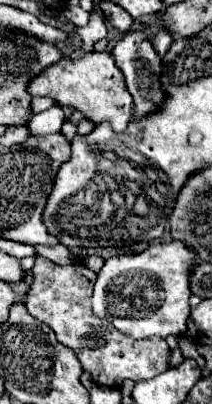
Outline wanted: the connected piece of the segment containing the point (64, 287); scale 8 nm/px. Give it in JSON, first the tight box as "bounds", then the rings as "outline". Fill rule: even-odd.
{"bounds":[26,257,168,387],"outline":[[[38,257],[36,265],[32,267],[32,275],[34,283],[26,299],[28,313],[46,323],[56,333],[58,341],[76,353],[82,369],[92,375],[94,383],[120,387],[124,379],[144,381],[168,369],[168,345],[162,337],[132,339],[114,329],[110,321],[92,313],[92,285],[96,281],[96,273],[86,265],[74,263],[60,267]]]}

